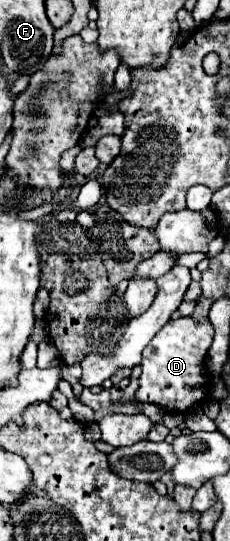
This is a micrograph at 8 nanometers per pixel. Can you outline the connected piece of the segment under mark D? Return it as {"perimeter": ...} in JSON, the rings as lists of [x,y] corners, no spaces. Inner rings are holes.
{"perimeter":[[[192,317],[170,319],[156,337],[144,349],[144,359],[140,363],[140,387],[136,399],[144,403],[162,405],[168,411],[186,411],[210,399],[208,395],[208,377],[204,373],[204,359],[210,349],[214,329],[208,319],[196,323]]]}

